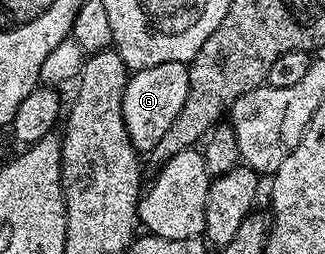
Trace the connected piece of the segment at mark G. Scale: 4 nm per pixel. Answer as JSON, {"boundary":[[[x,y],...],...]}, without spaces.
{"boundary":[[[163,63],[129,74],[128,84],[122,93],[122,117],[137,152],[151,153],[154,145],[162,141],[166,129],[170,129],[178,113],[182,113],[187,92],[188,68],[183,63]]]}

